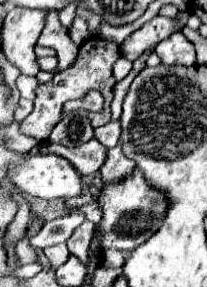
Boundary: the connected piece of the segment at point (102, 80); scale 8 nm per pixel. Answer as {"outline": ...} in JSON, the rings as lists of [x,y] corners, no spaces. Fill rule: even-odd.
{"outline":[[[92,37],[90,41],[86,41],[84,45],[80,45],[80,51],[78,51],[78,57],[74,61],[72,67],[68,67],[66,71],[62,73],[56,73],[52,77],[52,81],[40,85],[36,89],[36,99],[34,99],[34,109],[32,113],[20,123],[20,131],[28,137],[34,137],[40,145],[48,141],[54,125],[63,119],[64,117],[64,103],[66,101],[72,101],[72,99],[80,99],[84,95],[88,95],[88,91],[96,89],[102,93],[104,97],[104,107],[102,111],[98,113],[88,113],[88,119],[92,123],[92,127],[100,127],[100,125],[106,125],[110,121],[110,101],[112,101],[112,89],[116,85],[114,81],[114,75],[112,75],[112,65],[116,63],[116,59],[120,57],[120,51],[118,51],[118,45],[116,43],[110,43],[110,41],[104,41],[100,37]]]}

